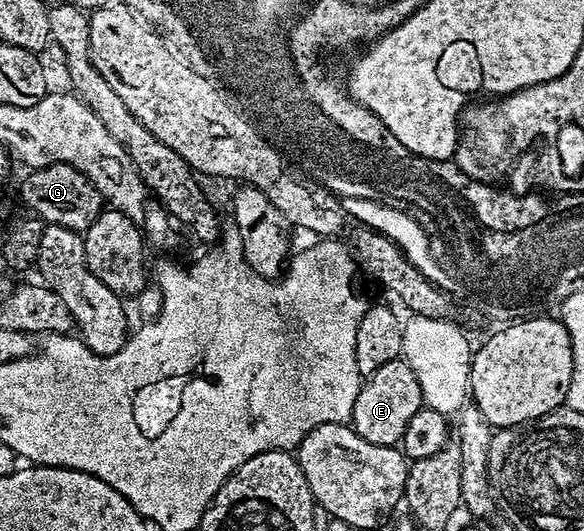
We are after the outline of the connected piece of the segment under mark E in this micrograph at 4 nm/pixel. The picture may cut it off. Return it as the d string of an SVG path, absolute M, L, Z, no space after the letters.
M400 357L384 364L384 368L369 375L361 383L352 427L370 444L397 447L404 436L404 428L408 428L408 420L412 420L412 416L423 409L420 380L416 380L416 372L407 364L405 357Z

